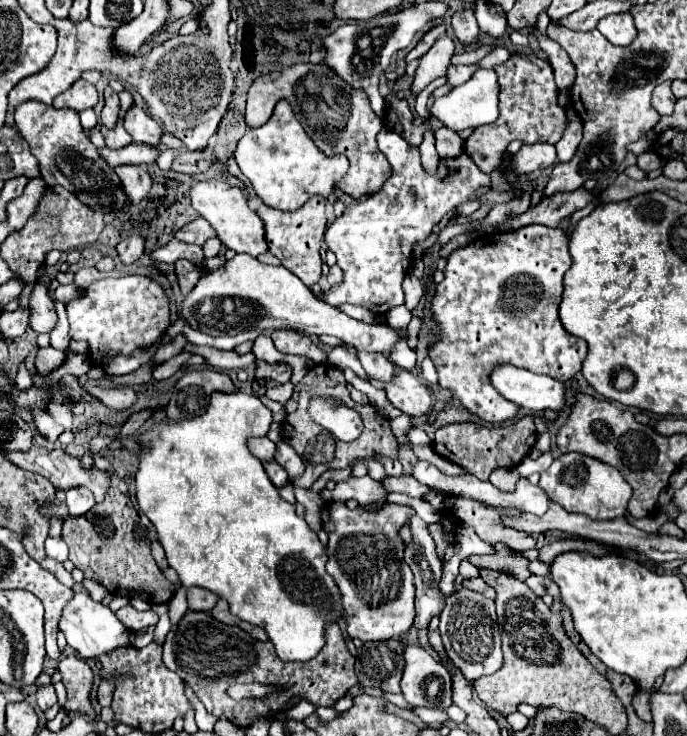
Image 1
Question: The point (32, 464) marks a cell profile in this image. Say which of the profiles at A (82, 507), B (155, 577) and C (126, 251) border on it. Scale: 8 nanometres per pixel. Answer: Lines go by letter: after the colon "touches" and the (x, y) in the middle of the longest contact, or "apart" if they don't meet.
A: touches (86, 488)
B: touches (105, 493)
C: apart

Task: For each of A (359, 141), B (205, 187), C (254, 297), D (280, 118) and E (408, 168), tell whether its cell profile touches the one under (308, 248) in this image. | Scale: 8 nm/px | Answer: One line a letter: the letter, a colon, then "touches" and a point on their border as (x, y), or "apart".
A: apart
B: touches (264, 230)
C: touches (296, 275)
D: touches (297, 208)
E: touches (324, 233)

